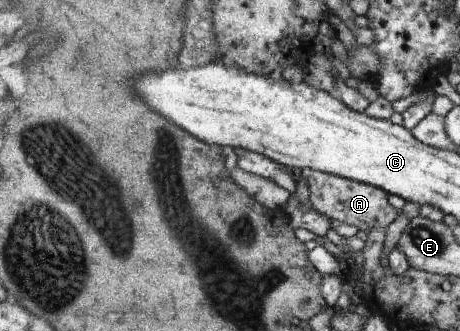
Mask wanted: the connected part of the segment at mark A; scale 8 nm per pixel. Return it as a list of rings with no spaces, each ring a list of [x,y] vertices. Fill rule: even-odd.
[[[314,171],[307,178],[311,204],[318,213],[330,220],[337,220],[355,226],[358,231],[368,232],[378,228],[387,228],[398,218],[400,212],[390,204],[390,194],[374,185],[352,181],[348,178]]]

